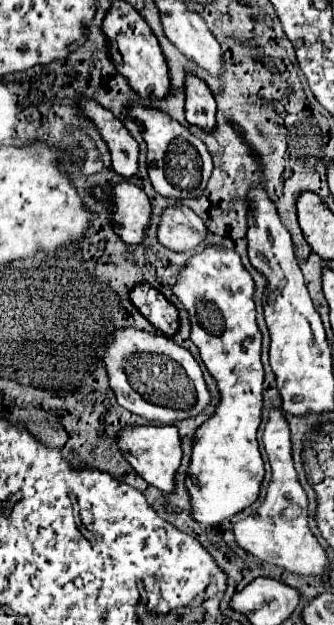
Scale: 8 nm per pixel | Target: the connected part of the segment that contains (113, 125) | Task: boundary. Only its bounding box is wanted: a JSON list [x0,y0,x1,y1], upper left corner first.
[80,102,140,178]

